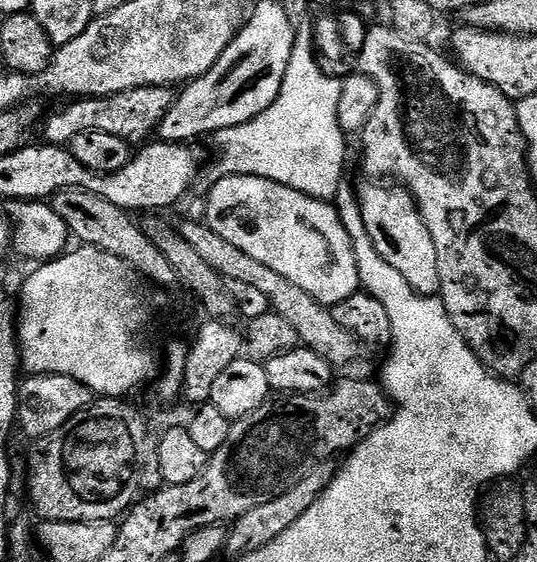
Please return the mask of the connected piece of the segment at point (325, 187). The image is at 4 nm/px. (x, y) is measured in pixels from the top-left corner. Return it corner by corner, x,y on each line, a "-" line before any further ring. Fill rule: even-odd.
310,19
296,24
296,39
292,45
290,62
283,77
283,84
275,103
262,115
235,128
225,128
214,134
213,141
219,153
219,163
213,164
207,173
207,183
214,184
229,175
251,175
267,178
302,194
320,200
336,198
341,188
343,169
347,159
347,135
338,121
339,99
342,98
342,82
327,75
317,63
319,60
314,39
314,24

